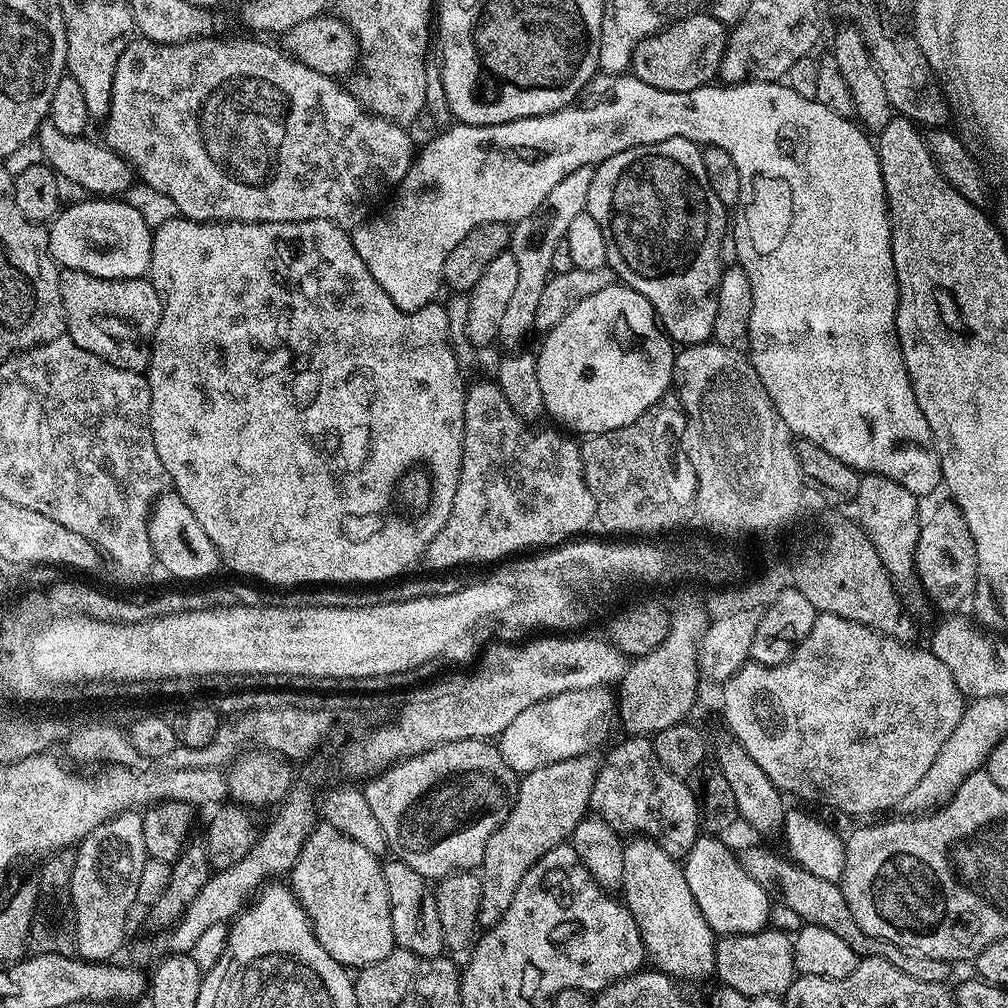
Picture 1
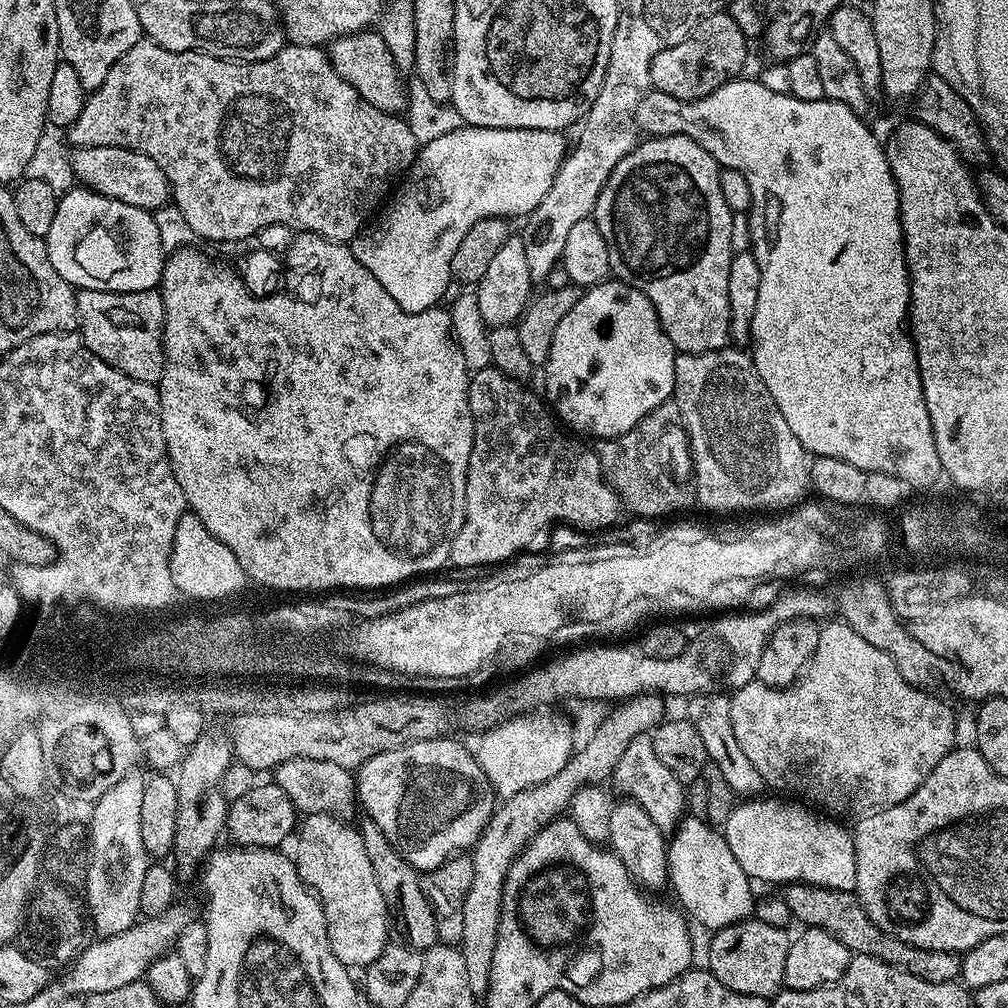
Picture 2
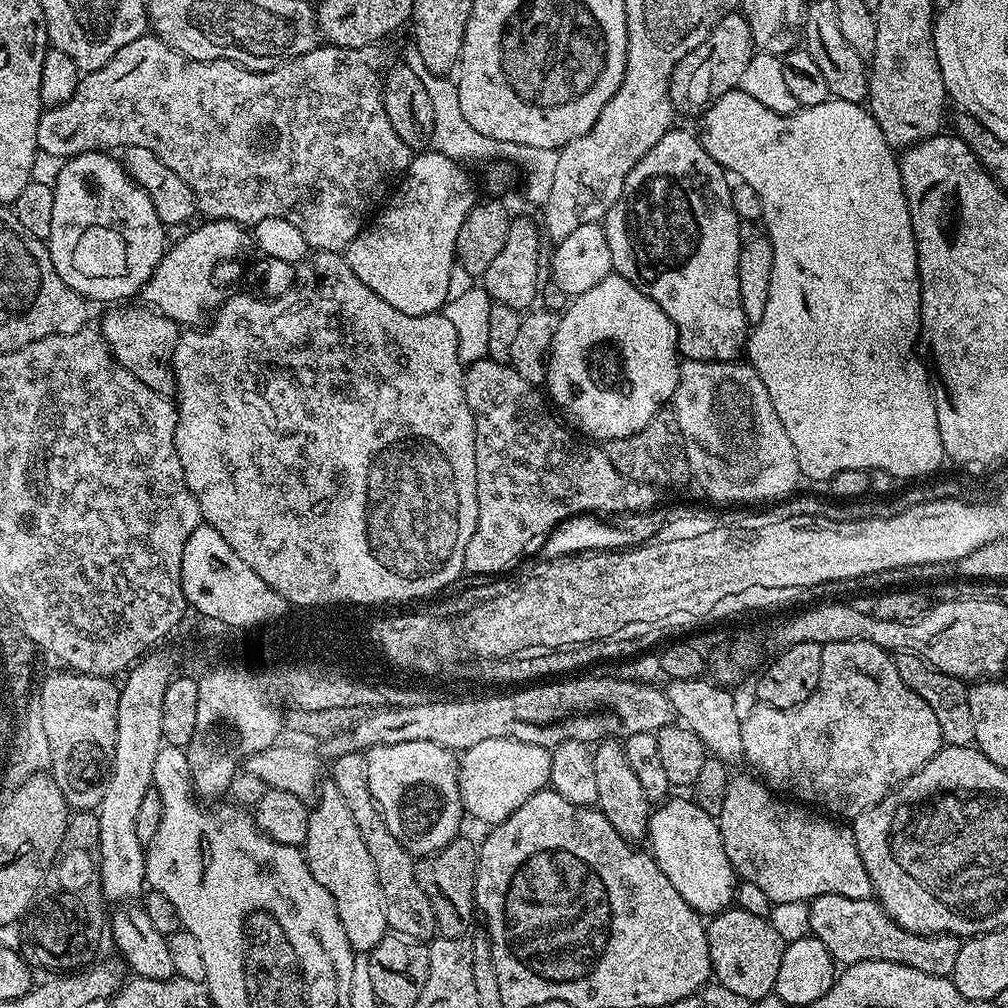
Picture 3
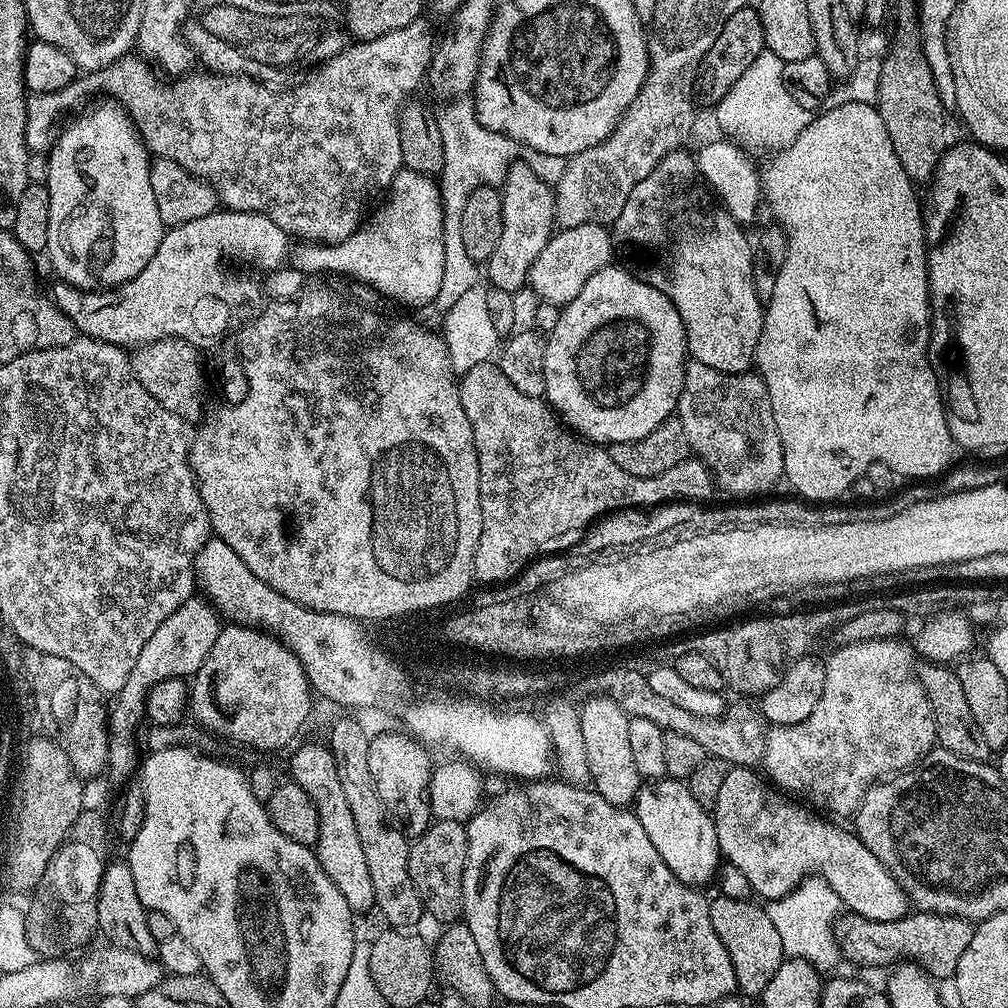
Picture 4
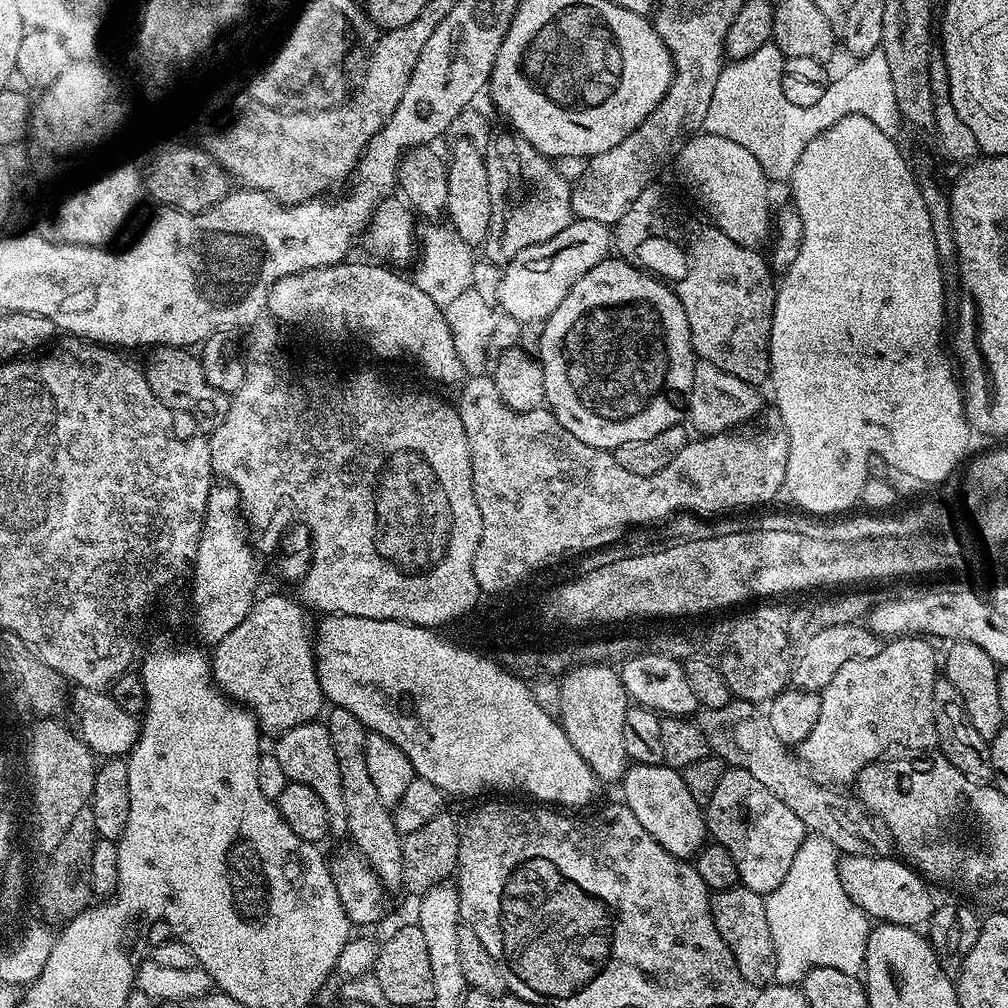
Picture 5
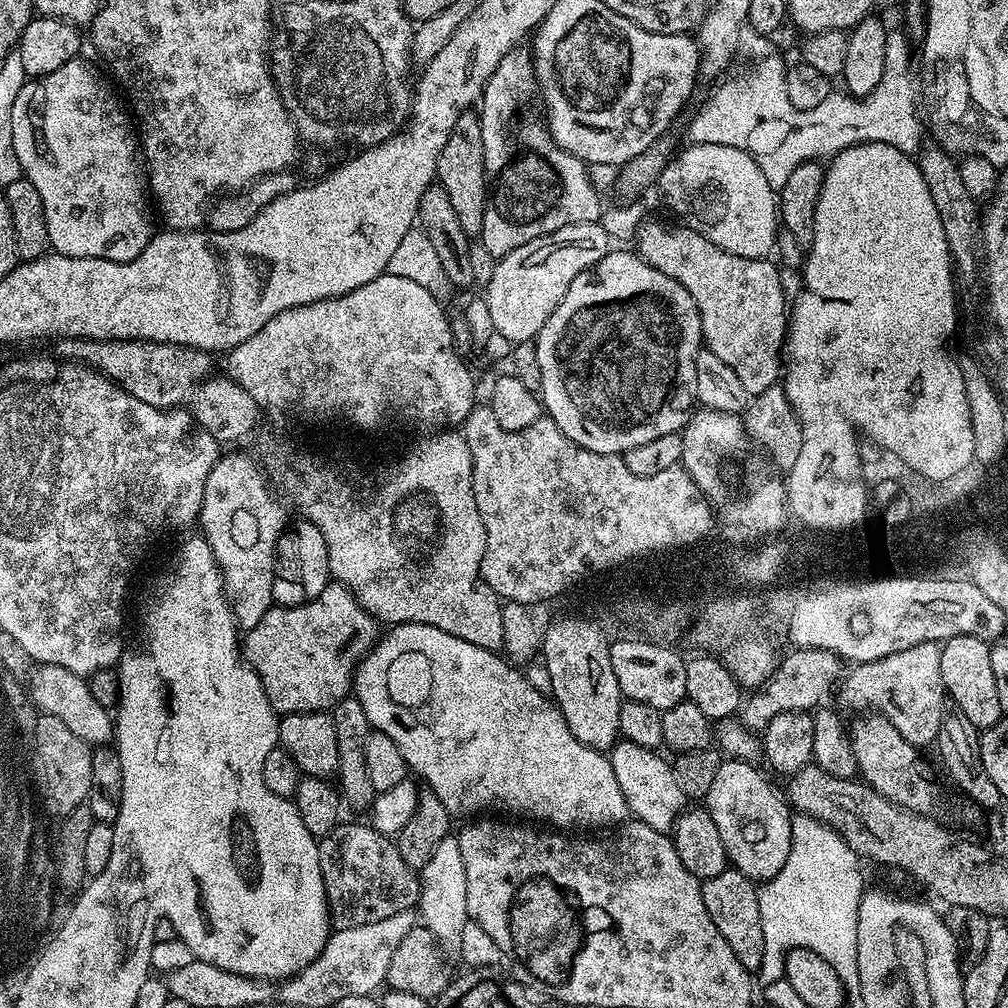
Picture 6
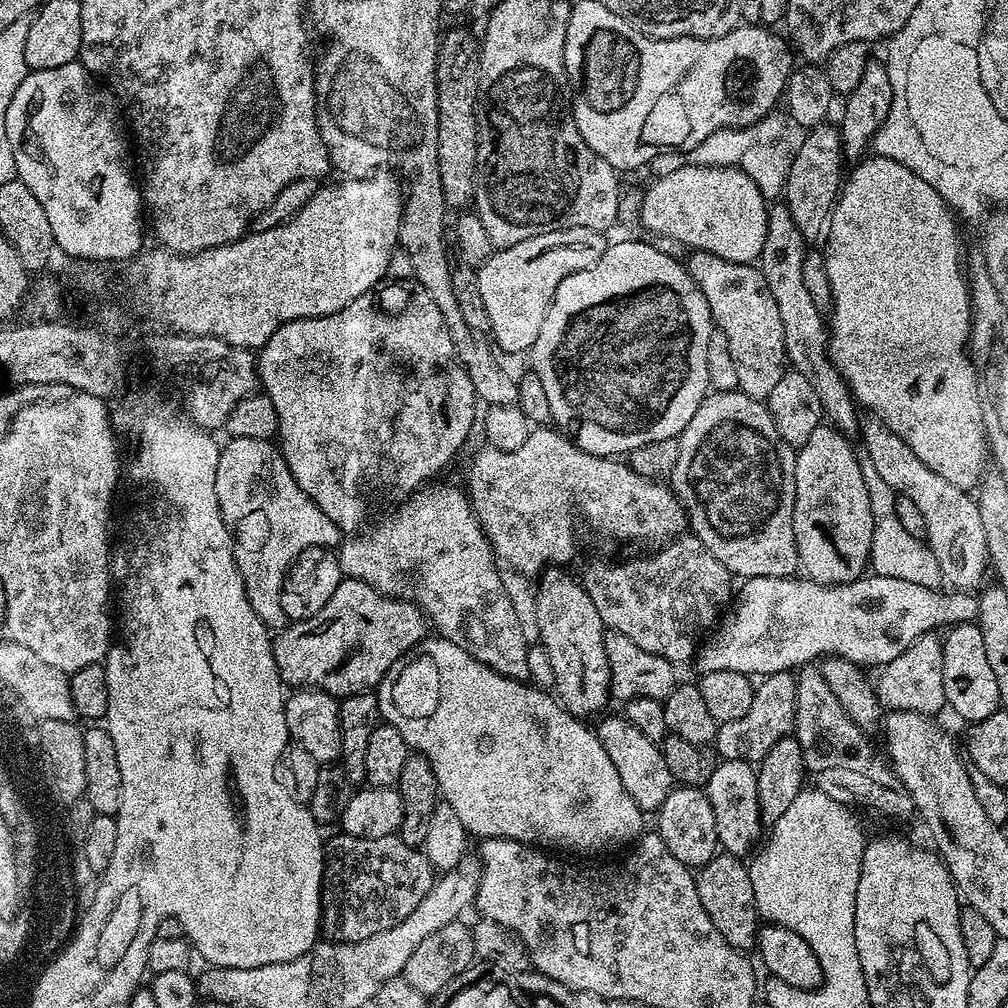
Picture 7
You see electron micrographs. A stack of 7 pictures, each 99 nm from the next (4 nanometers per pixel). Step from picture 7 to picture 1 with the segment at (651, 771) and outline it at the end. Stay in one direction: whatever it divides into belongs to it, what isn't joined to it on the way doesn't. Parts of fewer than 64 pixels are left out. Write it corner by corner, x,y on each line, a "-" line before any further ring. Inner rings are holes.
716,834
697,836
688,855
683,857
682,867
686,876
686,886
702,910
702,918
720,936
734,934
754,934
769,927
768,910
770,897
768,892
740,862
740,857
731,852

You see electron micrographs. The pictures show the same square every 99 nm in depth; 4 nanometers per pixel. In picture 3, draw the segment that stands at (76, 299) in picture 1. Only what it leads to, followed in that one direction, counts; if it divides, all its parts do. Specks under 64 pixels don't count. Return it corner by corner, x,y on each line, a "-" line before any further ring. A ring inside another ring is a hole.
112,306
98,323
98,331
108,345
112,357
142,386
150,386
158,395
168,398
175,393
176,375
172,369
174,346
178,342
181,329
170,318
166,318
159,310
147,306
140,308
124,308
128,306

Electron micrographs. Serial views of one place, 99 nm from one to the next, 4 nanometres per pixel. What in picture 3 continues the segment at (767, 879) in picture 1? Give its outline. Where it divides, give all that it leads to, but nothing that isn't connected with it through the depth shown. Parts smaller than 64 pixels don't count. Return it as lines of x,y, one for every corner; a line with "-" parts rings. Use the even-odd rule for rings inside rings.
822,894
807,901
806,907
809,933
824,943
837,965
847,966
867,960
898,962
902,966
922,970
922,974
951,977
962,943
959,936
923,936
906,930
889,918
872,898
859,900
842,898
842,894

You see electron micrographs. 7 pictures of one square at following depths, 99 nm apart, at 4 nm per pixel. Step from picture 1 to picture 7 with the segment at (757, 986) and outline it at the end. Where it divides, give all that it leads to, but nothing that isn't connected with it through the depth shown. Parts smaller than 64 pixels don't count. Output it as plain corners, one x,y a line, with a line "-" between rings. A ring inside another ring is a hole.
717,854
713,860
706,862
698,869
695,878
698,898
702,898
702,906
706,910
706,914
710,914
710,922
714,922
714,926
718,926
718,934
722,934
722,938
726,938
726,942
730,942
730,946
736,949
737,952
741,954
751,953
751,948
753,951
758,944
758,933
762,927
762,917
754,902
754,886
750,882
748,864
739,856

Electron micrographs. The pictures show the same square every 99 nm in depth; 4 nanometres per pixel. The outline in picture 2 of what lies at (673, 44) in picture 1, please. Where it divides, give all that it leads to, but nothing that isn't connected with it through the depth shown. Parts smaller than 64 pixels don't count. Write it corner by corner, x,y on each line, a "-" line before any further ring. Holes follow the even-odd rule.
721,10
707,16
700,21
700,25
678,46
670,46
664,52
656,55
656,60
652,63
652,88
662,94
670,94
679,100
697,100
706,98
714,90
718,90
726,82
737,79
744,68
744,63
748,60
749,37
744,35
742,26
734,22
734,18
729,16
727,11

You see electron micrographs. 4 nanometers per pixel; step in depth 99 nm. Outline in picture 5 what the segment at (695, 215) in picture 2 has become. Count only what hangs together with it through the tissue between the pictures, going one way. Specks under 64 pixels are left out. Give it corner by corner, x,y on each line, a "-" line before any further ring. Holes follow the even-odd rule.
656,187
644,188
614,226
615,251
620,251
617,253
635,268
643,268
670,285
686,310
692,349
700,360
726,370
726,374
734,374
734,378
742,378
747,384
763,385
768,380
768,339
778,287
769,261
765,257
763,260
755,247
734,242
734,238
707,219
688,217
682,205
668,204
667,190

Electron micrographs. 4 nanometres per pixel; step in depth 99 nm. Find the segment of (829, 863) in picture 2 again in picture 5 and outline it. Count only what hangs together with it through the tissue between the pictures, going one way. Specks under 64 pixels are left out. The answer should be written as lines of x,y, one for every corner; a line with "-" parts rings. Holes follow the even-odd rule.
729,767
722,774
722,782
714,789
714,798
706,805
706,823
711,839
721,844
726,850
730,850
730,858
734,858
734,866
738,866
740,884
743,887
761,894
773,892
786,878
790,866
794,862
794,854
802,846
806,835
806,829
802,818
778,798
778,794
770,794
754,774
750,774
741,768
-
844,854
839,857
840,881
846,894
850,894
853,902
873,921
909,926
927,925
938,907
938,900
932,897
933,889
929,881
903,859
891,860
888,856
876,855

